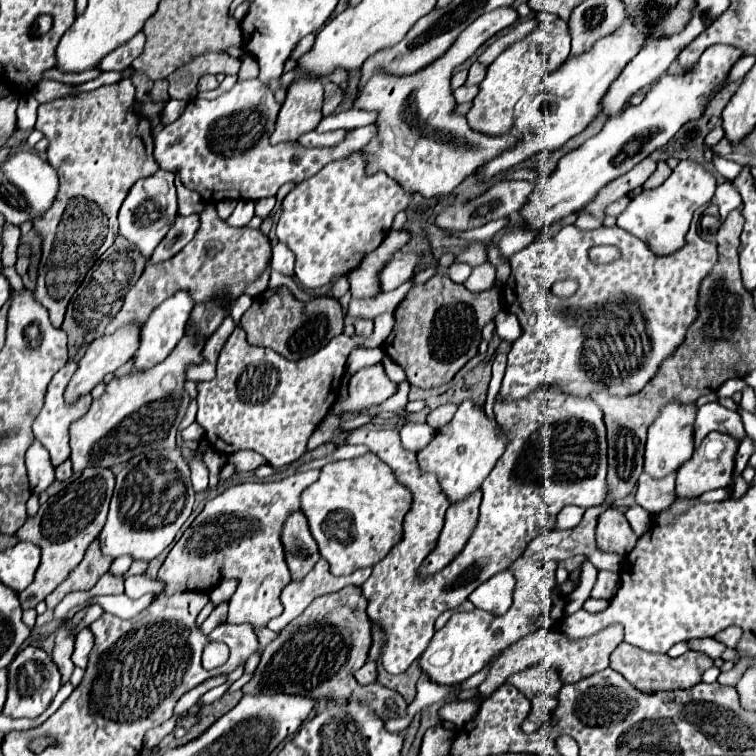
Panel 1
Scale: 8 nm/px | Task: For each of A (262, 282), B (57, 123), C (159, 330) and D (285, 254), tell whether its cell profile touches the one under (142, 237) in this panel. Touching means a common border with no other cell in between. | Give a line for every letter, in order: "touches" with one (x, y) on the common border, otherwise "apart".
A: apart
B: touches (123, 201)
C: apart
D: apart

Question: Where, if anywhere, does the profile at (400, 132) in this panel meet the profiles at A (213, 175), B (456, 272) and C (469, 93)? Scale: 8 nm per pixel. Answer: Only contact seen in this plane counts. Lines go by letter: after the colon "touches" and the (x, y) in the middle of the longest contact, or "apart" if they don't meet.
A: touches (370, 138)
B: apart
C: touches (454, 98)

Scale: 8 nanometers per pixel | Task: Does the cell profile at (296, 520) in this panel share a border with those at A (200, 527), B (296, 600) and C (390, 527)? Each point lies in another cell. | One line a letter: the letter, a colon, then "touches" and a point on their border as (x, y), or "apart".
A: touches (282, 544)
B: touches (307, 573)
C: touches (310, 531)

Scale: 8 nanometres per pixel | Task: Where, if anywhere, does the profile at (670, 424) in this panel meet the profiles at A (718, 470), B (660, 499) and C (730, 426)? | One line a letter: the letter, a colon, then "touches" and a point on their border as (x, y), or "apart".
A: touches (686, 460)
B: touches (658, 477)
C: touches (694, 428)

